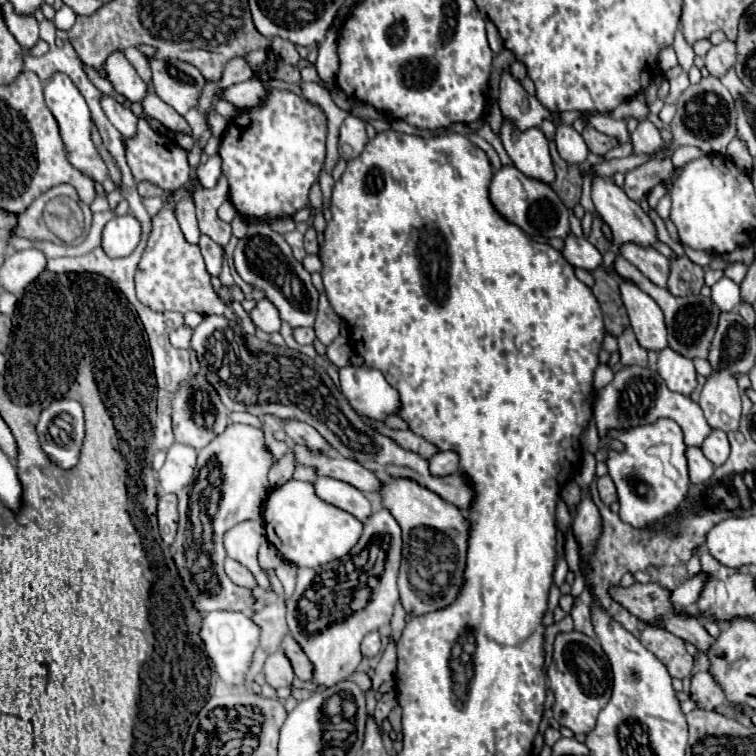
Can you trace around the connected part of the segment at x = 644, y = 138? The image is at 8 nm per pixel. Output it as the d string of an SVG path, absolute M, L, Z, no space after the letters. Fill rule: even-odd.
M640 120L638 122L632 140L634 140L632 142L634 154L652 154L664 144L664 140L660 136L660 130L650 120Z

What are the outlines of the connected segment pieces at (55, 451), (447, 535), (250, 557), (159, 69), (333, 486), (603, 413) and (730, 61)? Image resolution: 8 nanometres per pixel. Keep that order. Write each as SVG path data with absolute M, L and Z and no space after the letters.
M76 400L54 402L54 412L44 410L36 424L42 452L62 470L78 464L84 440L84 412Z
M406 478L384 482L380 490L380 498L402 528L404 548L402 548L402 566L398 574L398 588L400 588L400 600L406 614L424 616L428 612L436 612L440 608L450 606L452 600L460 596L460 588L464 586L464 564L468 554L468 516L456 506L444 502L438 494Z
M247 520L241 526L234 526L224 534L224 548L226 554L240 562L242 566L246 566L256 580L262 584L264 582L264 572L258 566L256 560L256 552L261 545L261 542L266 539L266 531L262 520Z
M148 56L148 64L152 70L154 92L168 106L172 106L178 114L184 114L188 108L196 106L196 98L204 86L204 76L192 64L182 60L166 64L154 56Z
M318 478L314 482L314 488L316 488L316 494L324 502L328 502L332 506L338 506L338 508L342 508L346 512L350 512L360 522L364 522L372 514L370 500L358 488L352 488L350 484L344 484L342 480Z
M640 366L622 368L618 374L614 374L614 380L596 394L596 400L594 400L594 418L598 424L600 438L606 446L616 448L616 450L622 450L622 444L610 442L606 438L608 428L626 428L626 426L650 424L662 416L678 422L678 426L684 432L686 446L700 448L700 444L708 438L708 432L712 432L710 424L706 422L706 418L702 414L702 408L696 402L692 402L688 396L668 390L668 386L660 378L660 374L656 370L650 370L650 368L640 368Z
M724 40L720 46L712 46L704 60L706 60L708 72L716 78L722 78L734 66L736 46L730 40Z

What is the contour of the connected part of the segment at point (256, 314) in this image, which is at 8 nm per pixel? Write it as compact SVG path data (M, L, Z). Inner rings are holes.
M262 298L254 306L254 310L250 312L250 318L256 324L256 328L262 328L264 332L278 332L282 324L280 314L276 312L276 306L268 298Z

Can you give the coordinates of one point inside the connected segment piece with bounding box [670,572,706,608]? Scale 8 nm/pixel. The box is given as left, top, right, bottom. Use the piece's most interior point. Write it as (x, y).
(688, 592)

